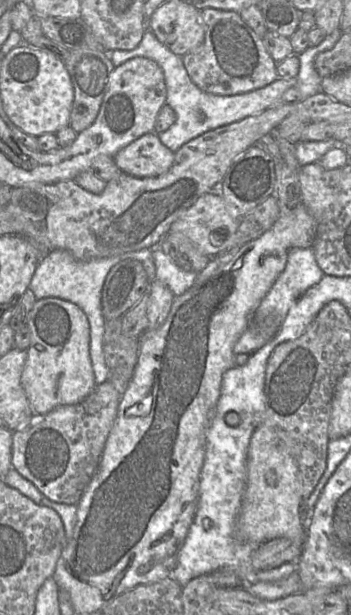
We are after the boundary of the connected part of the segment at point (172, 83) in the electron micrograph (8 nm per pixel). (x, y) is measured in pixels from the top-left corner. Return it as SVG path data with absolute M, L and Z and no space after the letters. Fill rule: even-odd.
M148 28L140 43L132 50L114 50L109 52L114 67L118 67L127 60L135 57L144 57L155 61L163 71L166 85L166 104L176 115L176 121L166 131L159 133L160 141L172 152L179 150L185 143L208 132L249 116L253 116L282 102L284 93L291 87L295 87L297 77L284 79L278 77L269 85L251 92L221 96L206 93L199 89L190 79L182 57L165 47ZM199 112L204 114L204 120L200 121Z

